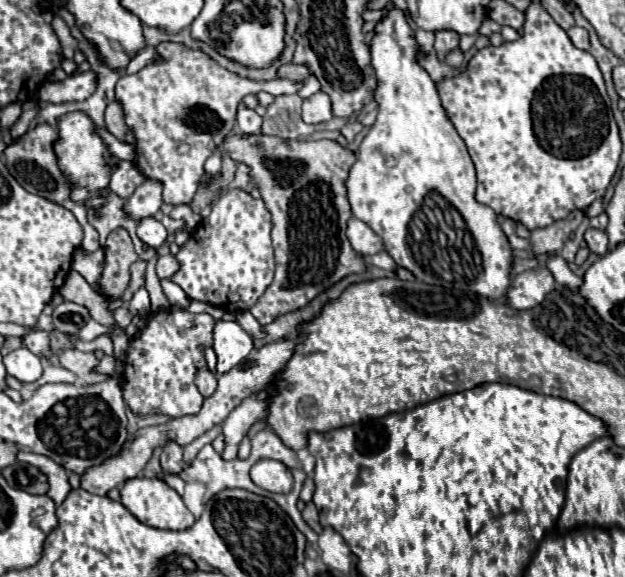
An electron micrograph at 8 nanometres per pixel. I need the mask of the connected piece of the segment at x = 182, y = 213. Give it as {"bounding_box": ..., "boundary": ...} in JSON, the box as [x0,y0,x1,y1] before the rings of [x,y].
{"bounding_box":[169,204,201,222],"boundary":[[[179,204],[179,206],[173,206],[173,210],[171,210],[171,214],[169,214],[173,220],[193,220],[193,222],[199,222],[201,218],[197,216],[197,214],[193,214],[193,210],[191,210],[191,206],[189,204]]]}

